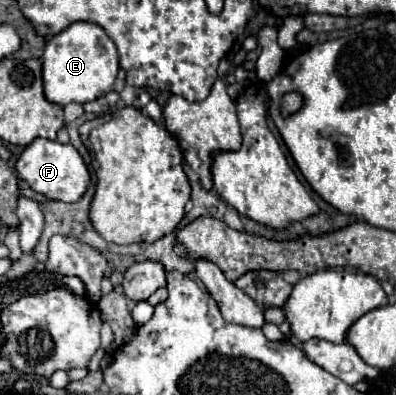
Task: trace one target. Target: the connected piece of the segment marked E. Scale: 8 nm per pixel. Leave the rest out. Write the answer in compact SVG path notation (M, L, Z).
M76 21L58 35L54 35L42 55L42 75L44 75L44 95L48 101L66 103L86 103L94 101L112 91L118 75L118 51L114 41L96 23Z

